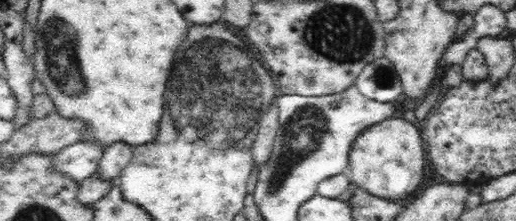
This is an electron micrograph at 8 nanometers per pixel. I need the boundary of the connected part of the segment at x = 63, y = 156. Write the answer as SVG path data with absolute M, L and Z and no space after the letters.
M79 141L51 154L51 168L67 174L80 186L87 177L97 172L103 152L103 146L95 142Z

